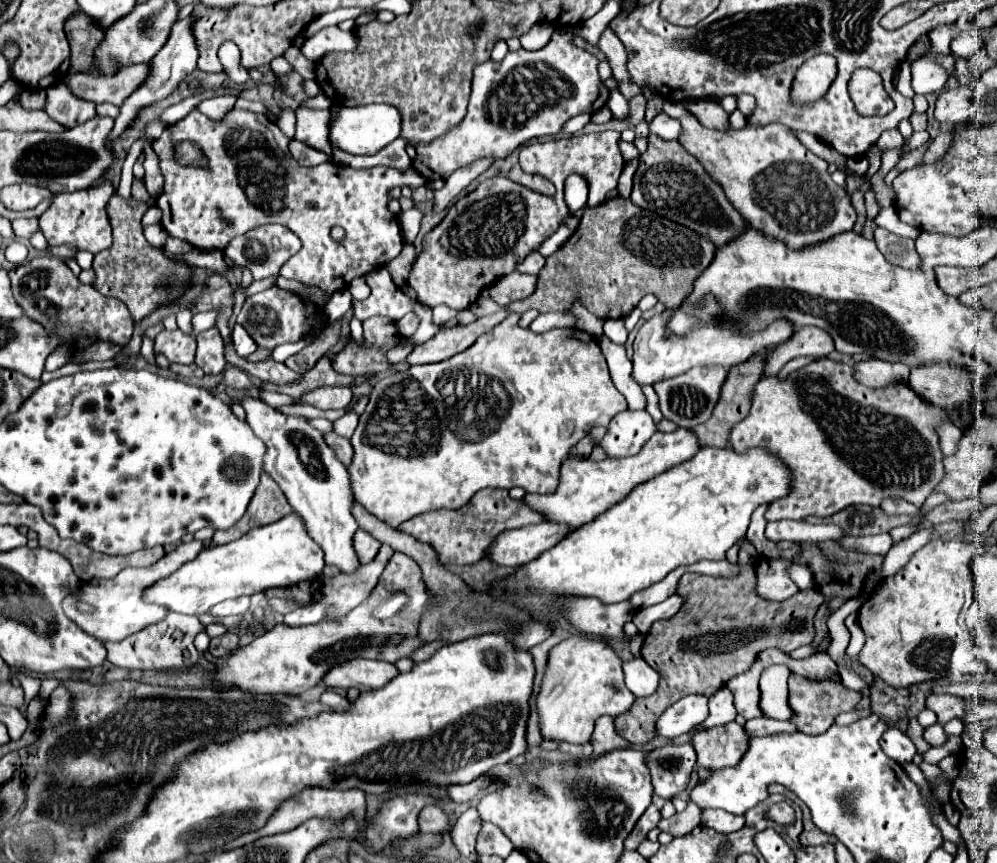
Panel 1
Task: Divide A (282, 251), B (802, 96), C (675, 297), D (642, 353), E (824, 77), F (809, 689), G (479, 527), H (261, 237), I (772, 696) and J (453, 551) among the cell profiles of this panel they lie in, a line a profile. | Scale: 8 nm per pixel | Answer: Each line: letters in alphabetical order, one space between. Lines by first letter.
A H
B E
C
D
F
G J
I

